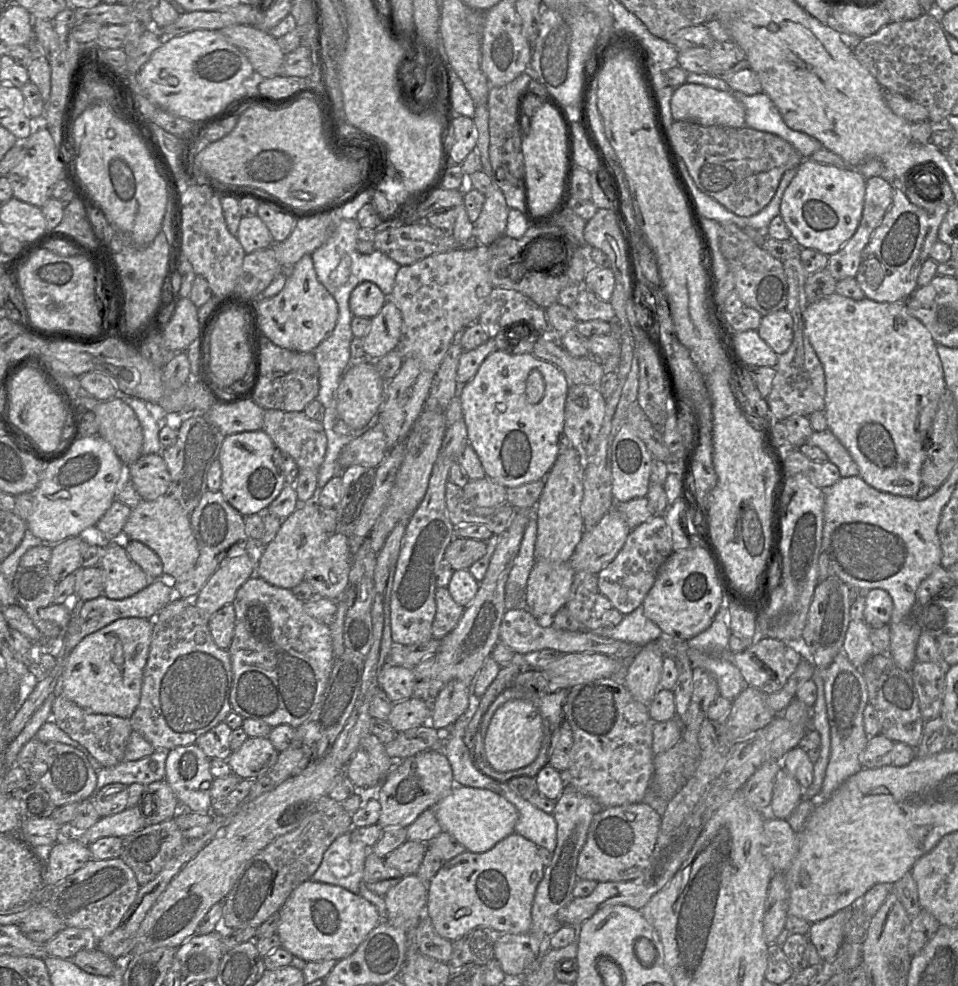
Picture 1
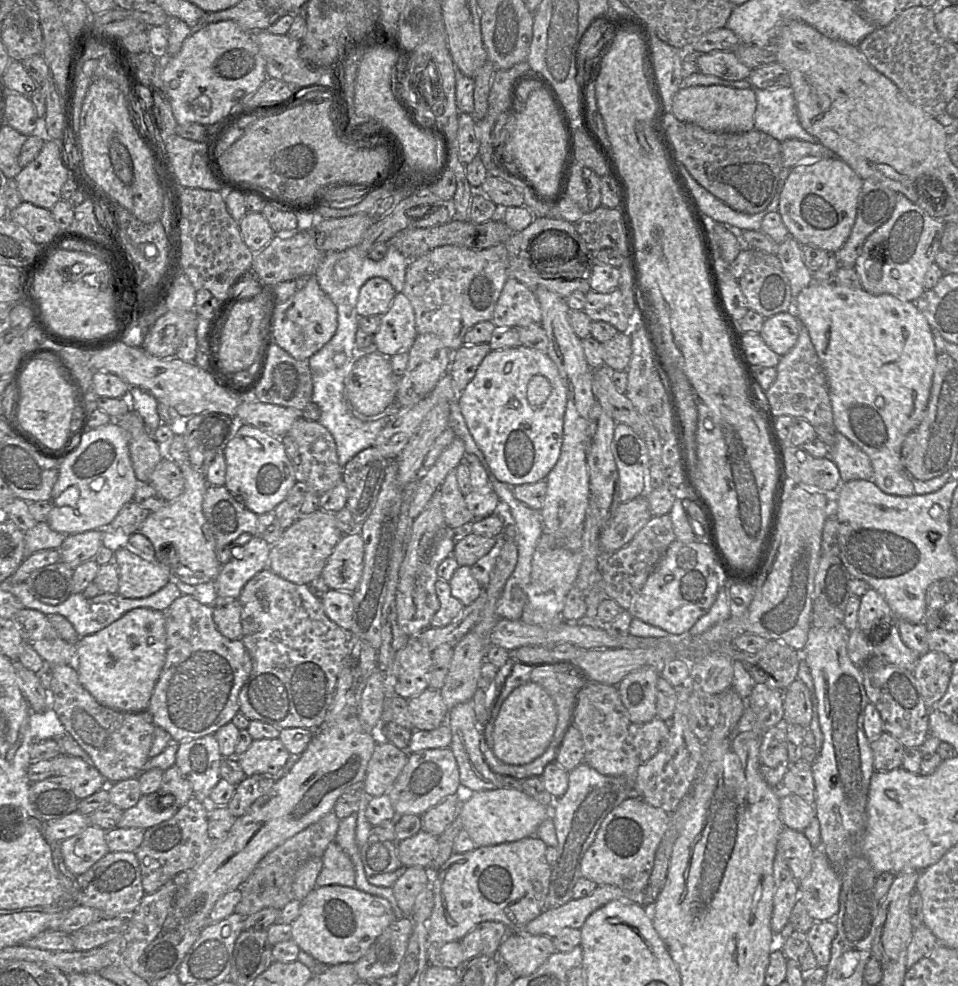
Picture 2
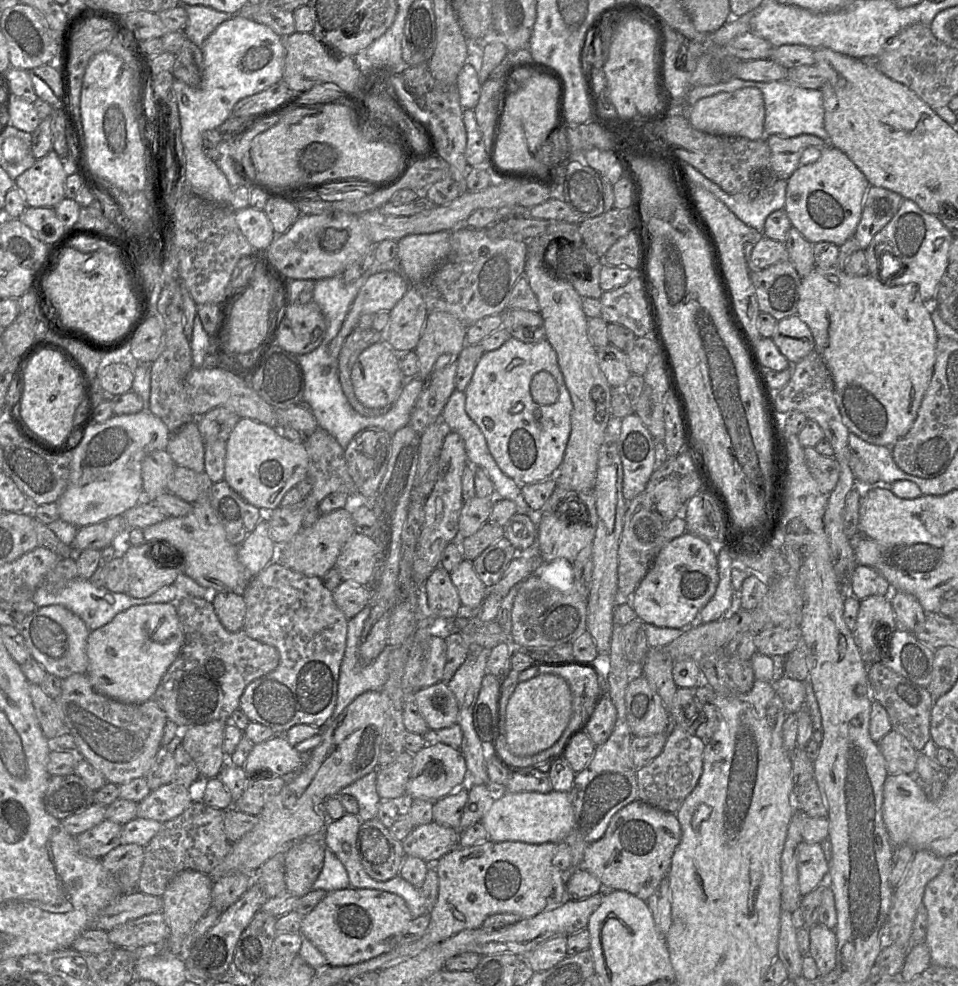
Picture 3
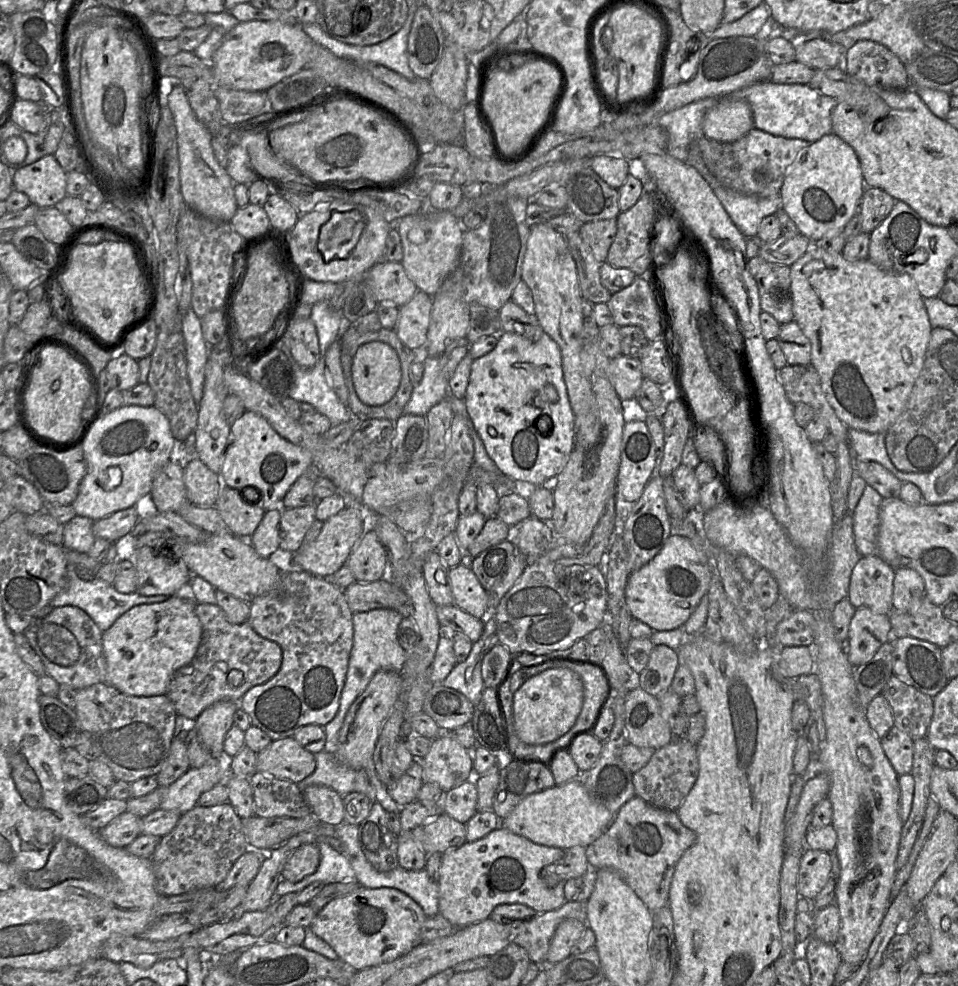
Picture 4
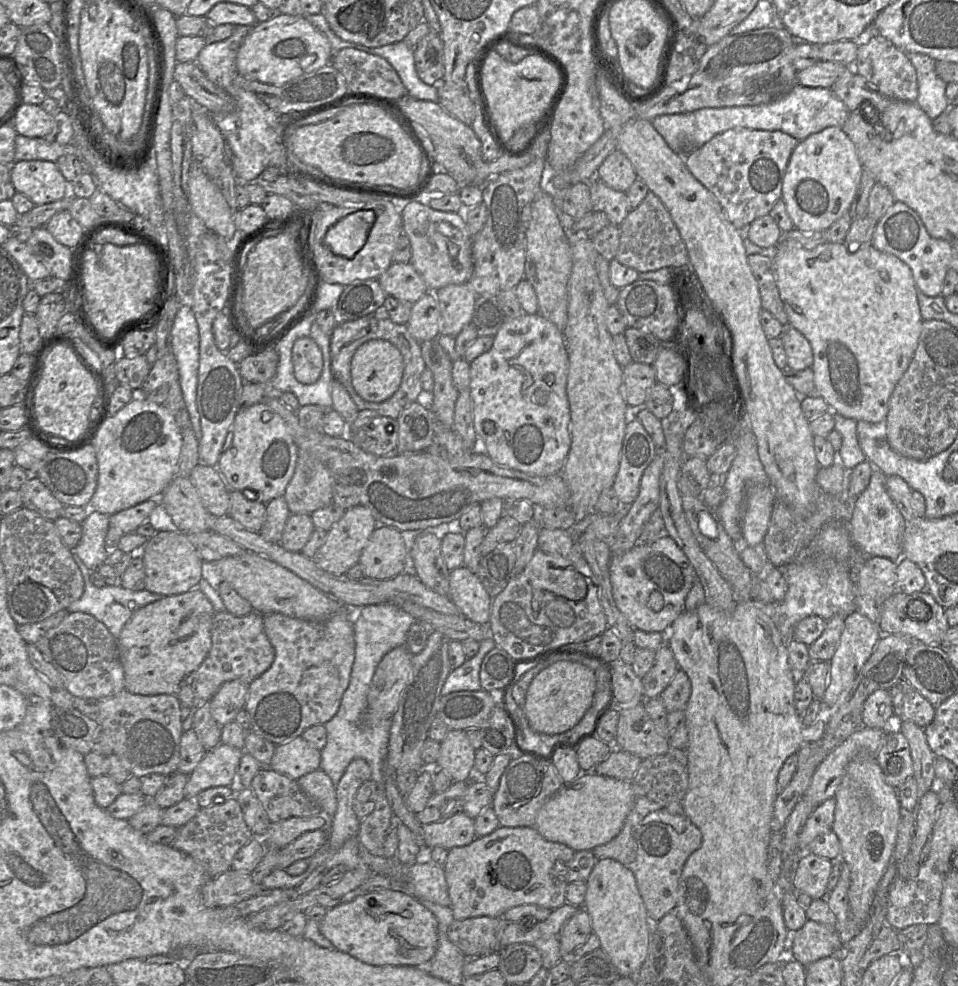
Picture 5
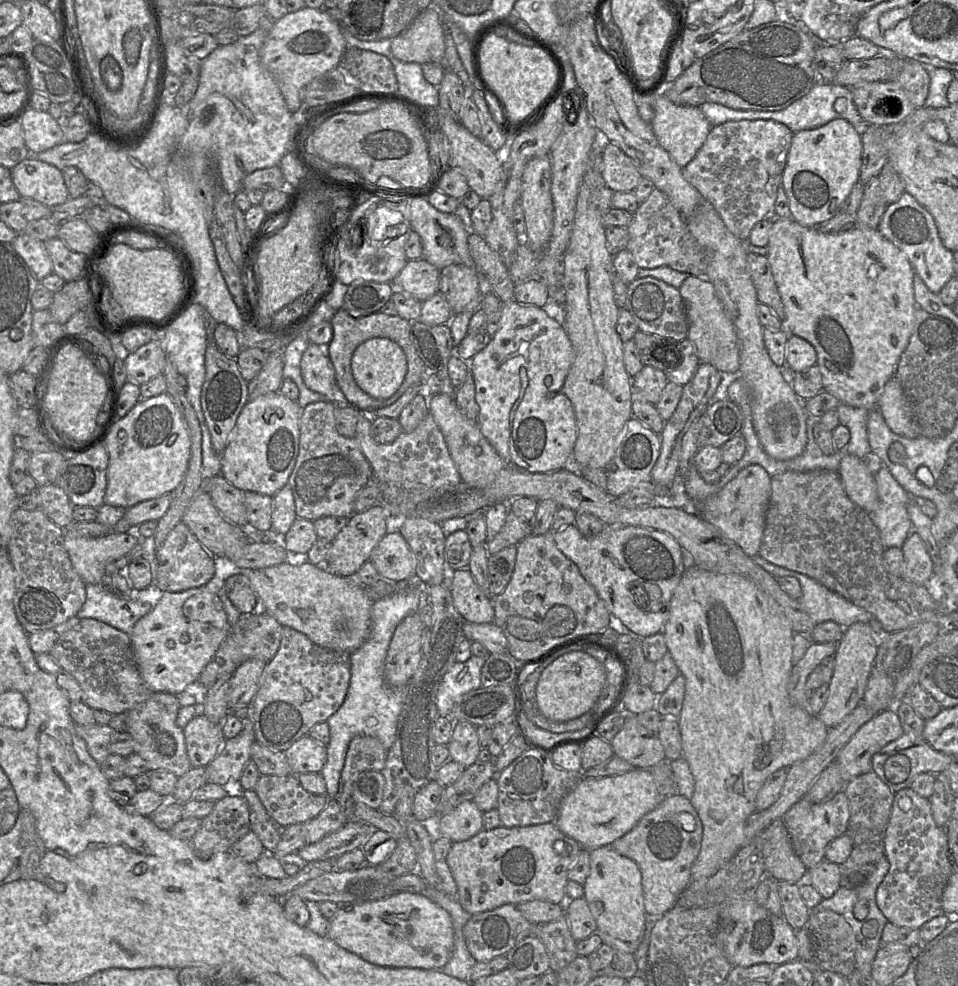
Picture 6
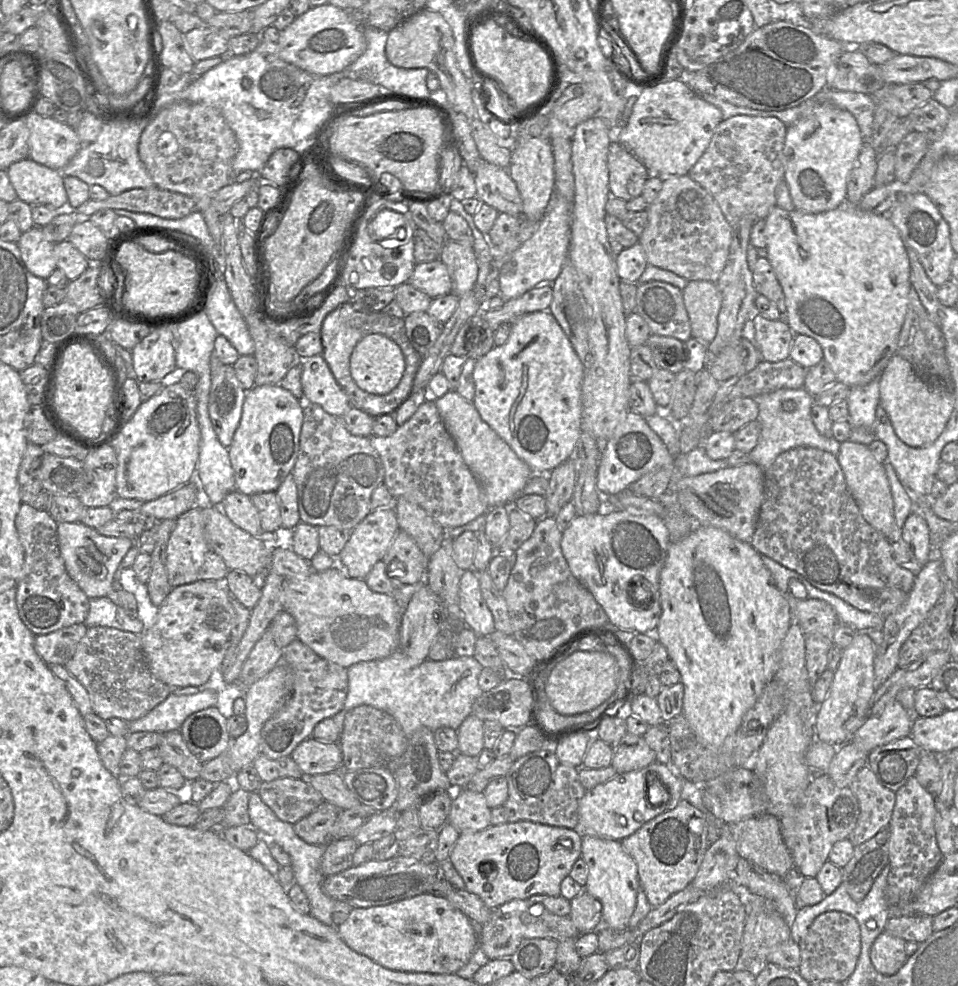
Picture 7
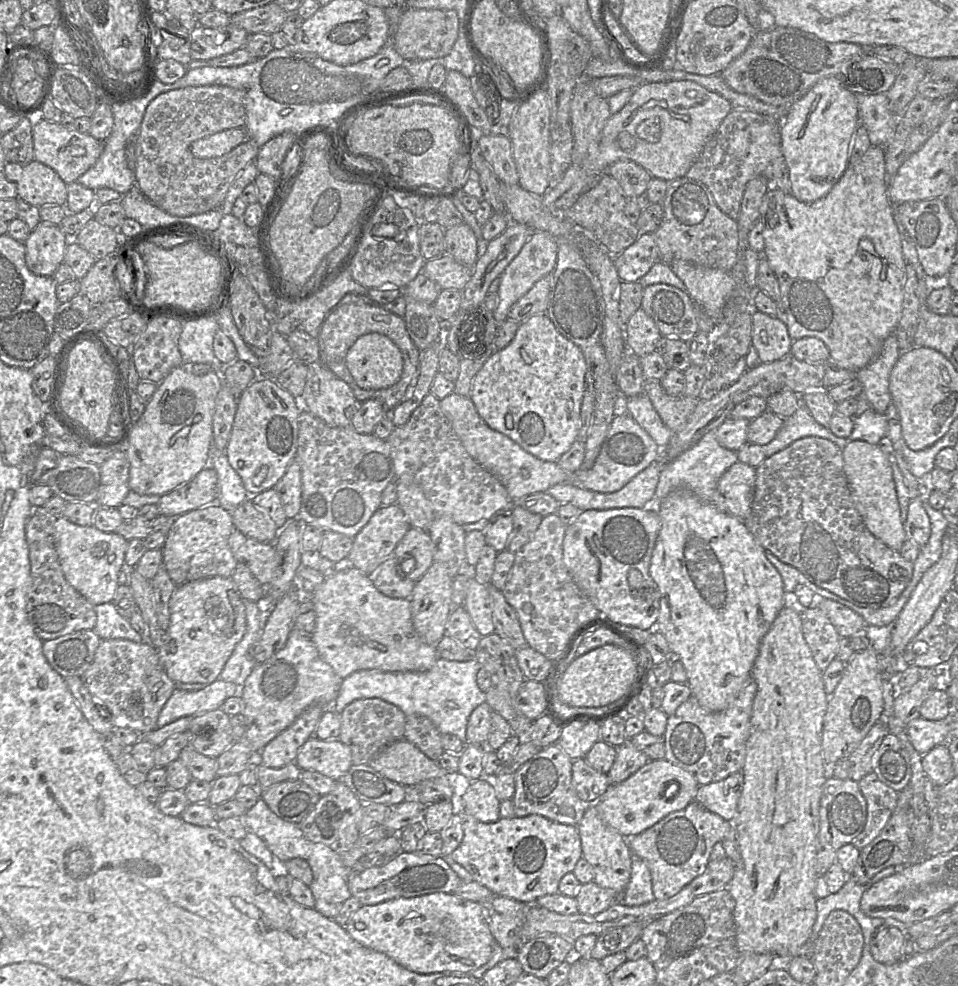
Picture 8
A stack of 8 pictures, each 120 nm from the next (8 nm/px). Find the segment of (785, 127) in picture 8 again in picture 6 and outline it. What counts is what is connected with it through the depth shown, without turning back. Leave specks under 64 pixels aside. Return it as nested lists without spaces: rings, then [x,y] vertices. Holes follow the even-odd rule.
[[[835,118],[820,127],[795,132],[781,183],[789,199],[792,218],[803,226],[815,226],[833,217],[859,181],[861,165],[862,137],[846,119]]]

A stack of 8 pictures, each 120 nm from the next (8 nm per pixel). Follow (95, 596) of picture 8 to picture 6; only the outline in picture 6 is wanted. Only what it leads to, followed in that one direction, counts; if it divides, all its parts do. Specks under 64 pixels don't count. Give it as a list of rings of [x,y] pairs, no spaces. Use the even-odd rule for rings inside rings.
[[[135,531],[109,532],[101,537],[82,537],[64,532],[64,547],[72,566],[86,584],[99,584],[105,567],[126,555],[138,542]]]

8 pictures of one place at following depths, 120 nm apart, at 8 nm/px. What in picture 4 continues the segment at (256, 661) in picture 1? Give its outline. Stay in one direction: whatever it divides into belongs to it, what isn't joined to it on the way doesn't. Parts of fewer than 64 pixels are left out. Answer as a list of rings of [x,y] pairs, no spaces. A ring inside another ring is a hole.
[[[293,570],[281,573],[278,592],[257,596],[250,602],[248,623],[260,636],[281,647],[282,663],[275,676],[243,695],[239,708],[248,714],[252,725],[264,731],[272,741],[293,737],[298,728],[309,724],[325,726],[339,710],[354,637],[354,613],[343,590],[323,577],[304,570]]]

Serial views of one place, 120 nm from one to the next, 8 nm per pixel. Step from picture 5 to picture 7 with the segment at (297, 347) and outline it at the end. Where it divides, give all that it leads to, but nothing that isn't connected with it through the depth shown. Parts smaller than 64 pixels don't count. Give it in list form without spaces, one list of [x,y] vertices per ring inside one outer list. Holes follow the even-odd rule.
[[[322,355],[302,358],[301,368],[301,384],[306,401],[321,406],[325,412],[337,417],[342,417],[352,407]]]

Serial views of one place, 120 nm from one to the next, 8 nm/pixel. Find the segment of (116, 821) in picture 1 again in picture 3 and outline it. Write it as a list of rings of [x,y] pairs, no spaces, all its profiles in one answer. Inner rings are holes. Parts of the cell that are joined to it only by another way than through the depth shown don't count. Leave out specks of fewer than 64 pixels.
[[[177,782],[152,790],[137,807],[137,817],[166,823],[181,815],[194,801],[190,790]]]

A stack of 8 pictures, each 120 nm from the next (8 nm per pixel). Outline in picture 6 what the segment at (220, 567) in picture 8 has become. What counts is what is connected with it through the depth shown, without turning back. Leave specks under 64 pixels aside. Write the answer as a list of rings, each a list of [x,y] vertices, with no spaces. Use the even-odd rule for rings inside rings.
[[[180,521],[156,551],[152,583],[163,592],[179,592],[205,585],[214,572],[213,556],[201,545],[187,525]]]

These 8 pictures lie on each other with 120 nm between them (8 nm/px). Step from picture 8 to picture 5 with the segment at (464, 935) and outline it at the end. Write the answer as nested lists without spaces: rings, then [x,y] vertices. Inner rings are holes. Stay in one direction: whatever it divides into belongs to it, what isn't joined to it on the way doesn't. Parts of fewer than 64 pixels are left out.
[[[403,889],[362,894],[329,908],[319,928],[334,948],[371,965],[425,967],[438,947],[436,916]]]

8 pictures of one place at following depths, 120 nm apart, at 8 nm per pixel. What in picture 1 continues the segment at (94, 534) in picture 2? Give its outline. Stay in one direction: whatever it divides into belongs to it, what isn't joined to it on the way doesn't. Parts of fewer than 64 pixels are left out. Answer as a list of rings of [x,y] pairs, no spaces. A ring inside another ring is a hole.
[[[71,537],[52,548],[52,555],[47,563],[50,576],[57,583],[82,567],[83,554],[89,545],[80,537]]]

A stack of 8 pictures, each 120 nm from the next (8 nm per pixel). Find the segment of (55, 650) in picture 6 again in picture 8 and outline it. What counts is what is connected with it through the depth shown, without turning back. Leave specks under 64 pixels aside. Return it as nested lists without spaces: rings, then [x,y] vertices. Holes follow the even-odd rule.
[[[126,639],[101,640],[93,662],[80,679],[92,697],[104,708],[114,727],[130,728],[140,734],[146,734],[157,728],[159,713],[176,688],[176,683],[168,677],[161,665],[155,647]]]

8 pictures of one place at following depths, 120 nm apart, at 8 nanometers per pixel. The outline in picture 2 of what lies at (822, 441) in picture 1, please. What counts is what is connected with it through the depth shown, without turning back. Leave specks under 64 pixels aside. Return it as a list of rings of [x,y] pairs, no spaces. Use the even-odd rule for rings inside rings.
[[[838,431],[834,445],[828,448],[828,457],[838,467],[841,483],[858,479],[872,481],[873,469],[868,455]]]

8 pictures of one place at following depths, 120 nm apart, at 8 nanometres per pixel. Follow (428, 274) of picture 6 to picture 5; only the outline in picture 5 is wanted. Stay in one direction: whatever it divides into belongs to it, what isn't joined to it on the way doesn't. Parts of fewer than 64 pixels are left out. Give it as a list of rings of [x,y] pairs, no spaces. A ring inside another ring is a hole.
[[[393,262],[377,280],[387,296],[409,303],[417,302],[429,292],[422,276],[410,262]]]

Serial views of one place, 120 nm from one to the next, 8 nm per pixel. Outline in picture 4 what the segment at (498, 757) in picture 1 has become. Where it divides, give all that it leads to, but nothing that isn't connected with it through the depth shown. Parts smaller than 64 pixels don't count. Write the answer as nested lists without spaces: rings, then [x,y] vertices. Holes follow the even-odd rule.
[[[551,668],[534,675],[513,694],[514,728],[518,738],[534,747],[544,747],[574,726],[583,706],[580,676],[568,668]]]

